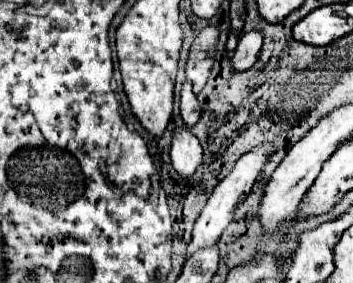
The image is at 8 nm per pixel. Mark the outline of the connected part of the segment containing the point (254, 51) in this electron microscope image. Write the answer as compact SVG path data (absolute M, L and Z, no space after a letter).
M247 32L241 36L239 44L237 44L237 50L235 50L235 56L231 58L231 66L235 72L243 72L247 70L249 66L253 66L259 58L259 52L261 52L261 44L263 44L263 34L261 32Z

